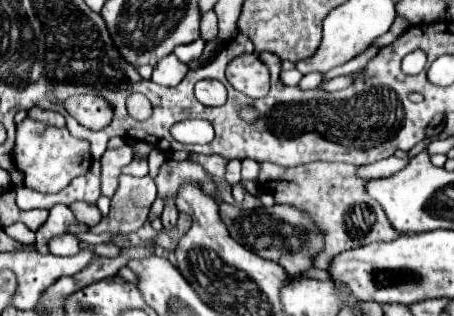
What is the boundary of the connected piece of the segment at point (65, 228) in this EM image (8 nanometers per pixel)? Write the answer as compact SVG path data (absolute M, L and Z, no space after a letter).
M55 205L55 207L51 209L51 213L49 213L49 219L47 219L47 221L39 227L39 231L36 232L36 249L44 253L42 251L45 248L45 253L48 253L47 243L51 237L61 235L61 233L69 233L69 231L71 231L71 233L87 233L87 231L89 231L89 225L83 225L83 223L75 221L75 217L73 217L73 213L71 213L69 207L65 207L65 205Z

